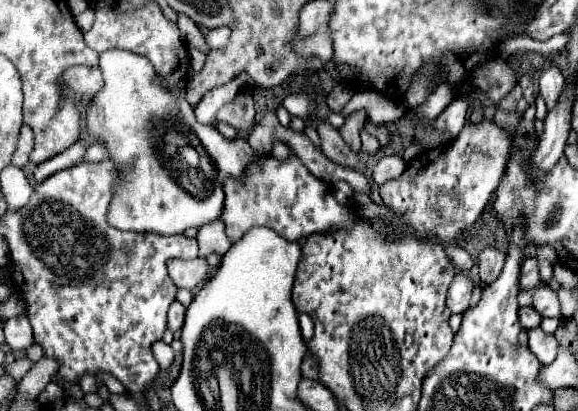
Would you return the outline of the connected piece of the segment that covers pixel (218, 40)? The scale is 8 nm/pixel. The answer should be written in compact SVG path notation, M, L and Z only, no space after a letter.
M211 29L211 31L207 31L207 35L205 35L205 41L209 43L209 47L211 49L221 49L221 47L225 47L227 45L227 39L229 39L229 29Z

